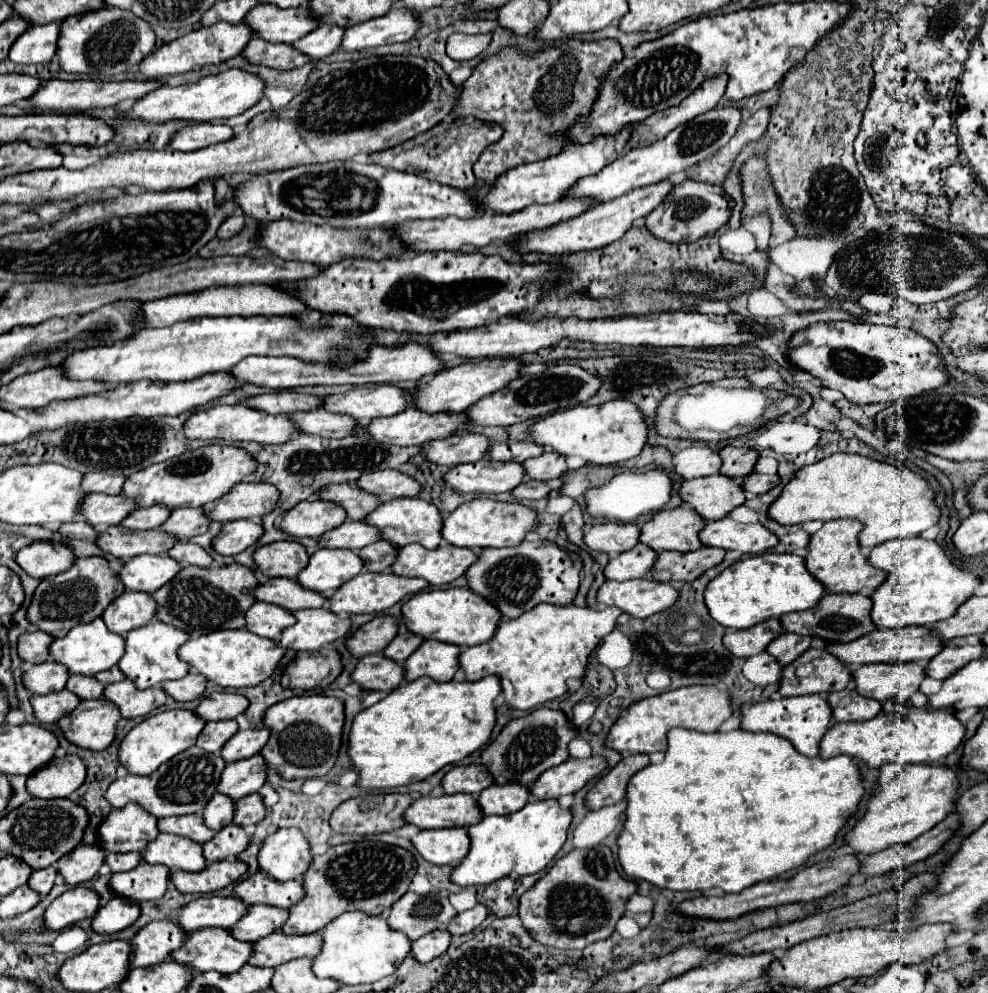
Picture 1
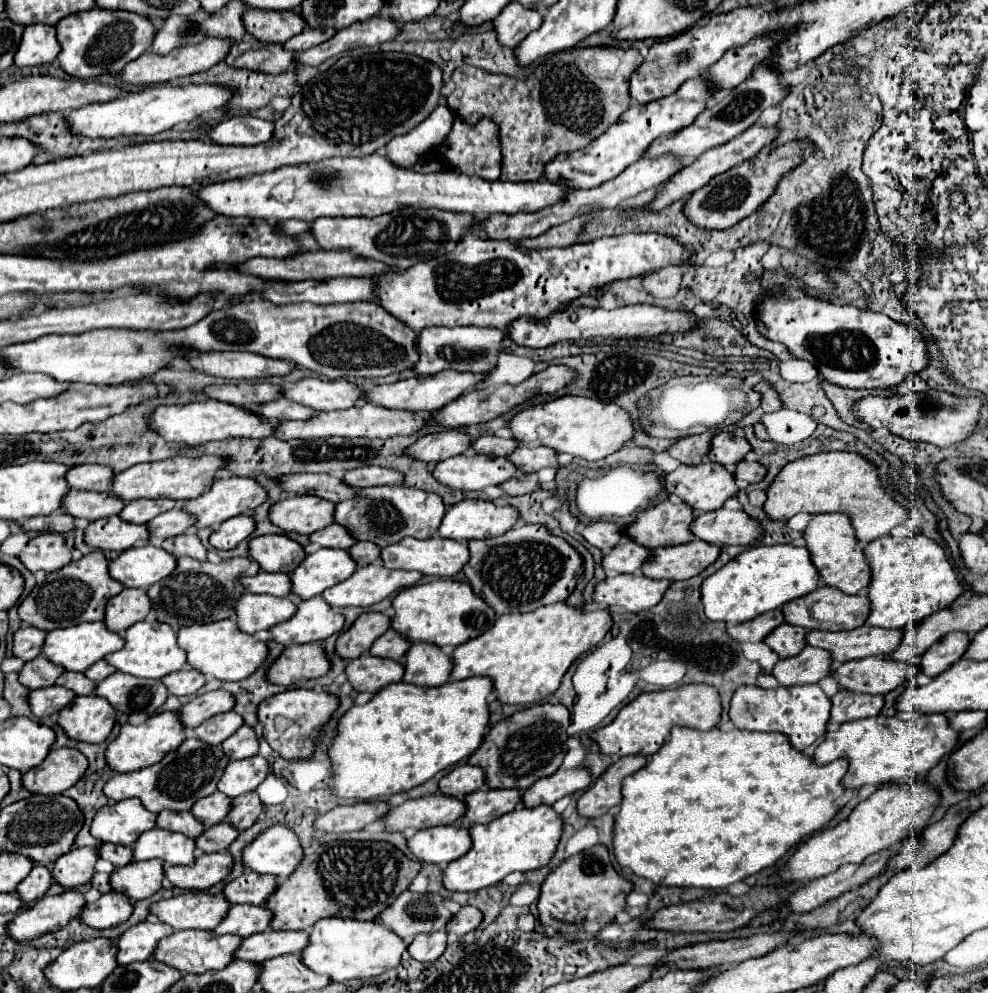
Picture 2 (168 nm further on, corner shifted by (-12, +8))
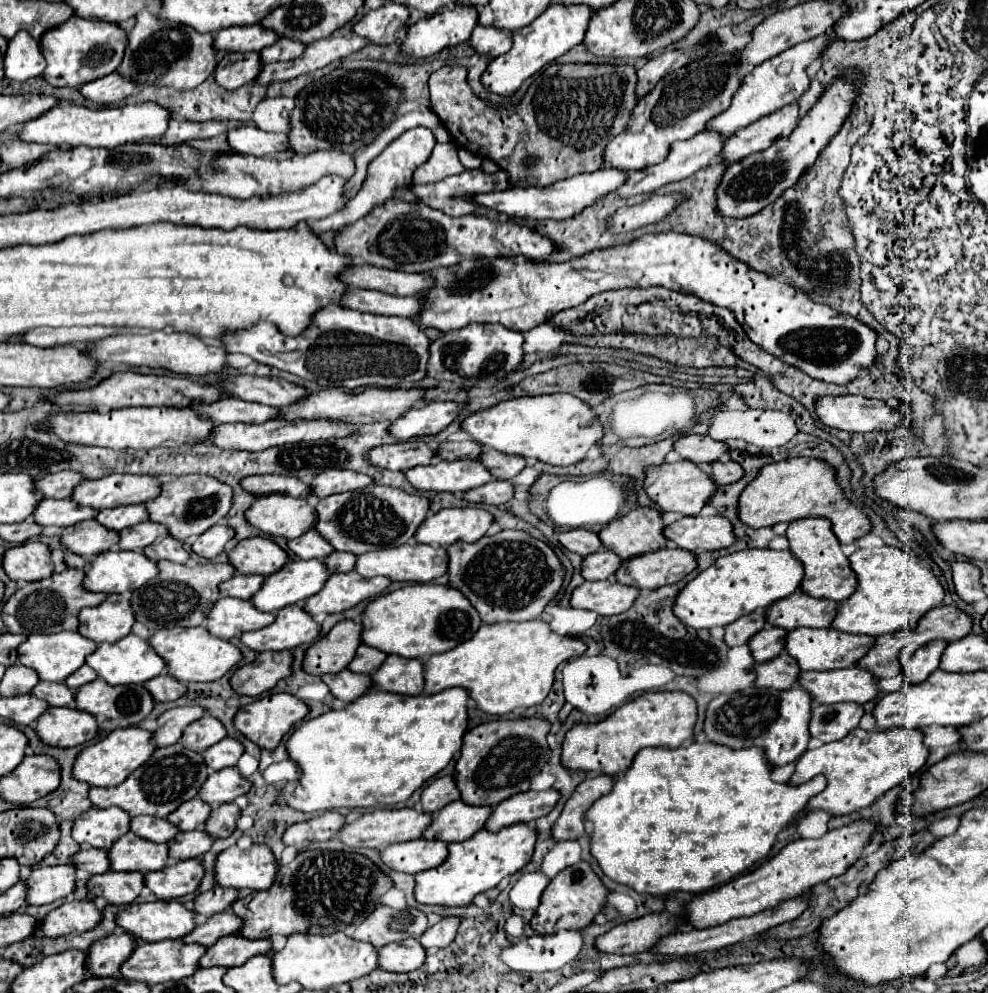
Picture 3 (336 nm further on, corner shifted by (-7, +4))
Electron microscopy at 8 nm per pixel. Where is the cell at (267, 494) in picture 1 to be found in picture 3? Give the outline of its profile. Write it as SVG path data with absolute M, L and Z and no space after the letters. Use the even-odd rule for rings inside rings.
M180 475L170 483L162 483L160 495L146 501L146 511L150 515L150 521L166 525L170 537L184 541L190 535L202 535L206 529L222 521L230 511L230 505L232 489L226 483L220 483L208 475Z

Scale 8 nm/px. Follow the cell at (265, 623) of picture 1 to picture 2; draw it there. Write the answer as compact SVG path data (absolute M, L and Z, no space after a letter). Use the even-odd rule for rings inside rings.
M245 593L235 605L237 625L245 633L271 629L273 625L291 619L291 615L295 615L295 607L297 605L289 597Z

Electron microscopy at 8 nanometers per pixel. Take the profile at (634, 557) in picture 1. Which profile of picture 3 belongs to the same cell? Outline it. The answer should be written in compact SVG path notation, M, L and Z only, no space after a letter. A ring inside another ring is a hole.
M608 549L596 551L594 555L584 557L582 561L582 577L586 581L596 581L594 577L612 577L620 567L620 557Z

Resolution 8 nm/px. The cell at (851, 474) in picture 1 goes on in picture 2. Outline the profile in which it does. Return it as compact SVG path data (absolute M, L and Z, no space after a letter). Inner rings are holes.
M849 451L817 453L787 463L781 469L781 473L775 477L773 485L769 487L763 509L771 519L777 521L787 521L801 511L813 515L833 513L833 511L845 513L851 517L851 523L855 527L861 545L881 535L887 535L893 527L903 525L913 513L911 509L897 503L891 493L885 491L875 463L871 463L859 453L849 453Z

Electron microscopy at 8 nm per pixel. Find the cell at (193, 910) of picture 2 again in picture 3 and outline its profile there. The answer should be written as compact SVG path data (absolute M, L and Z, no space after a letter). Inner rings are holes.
M154 901L130 903L116 913L114 921L138 941L154 943L184 937L194 929L194 917L194 911L178 901Z

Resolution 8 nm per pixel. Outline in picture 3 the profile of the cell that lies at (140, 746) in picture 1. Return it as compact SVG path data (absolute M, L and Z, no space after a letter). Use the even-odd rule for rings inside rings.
M126 727L126 729L114 729L110 735L106 735L102 741L88 745L78 753L74 767L72 767L72 779L88 783L90 787L116 787L120 785L134 769L138 769L142 763L146 763L152 753L154 745L150 743L152 733L140 729L140 727Z

